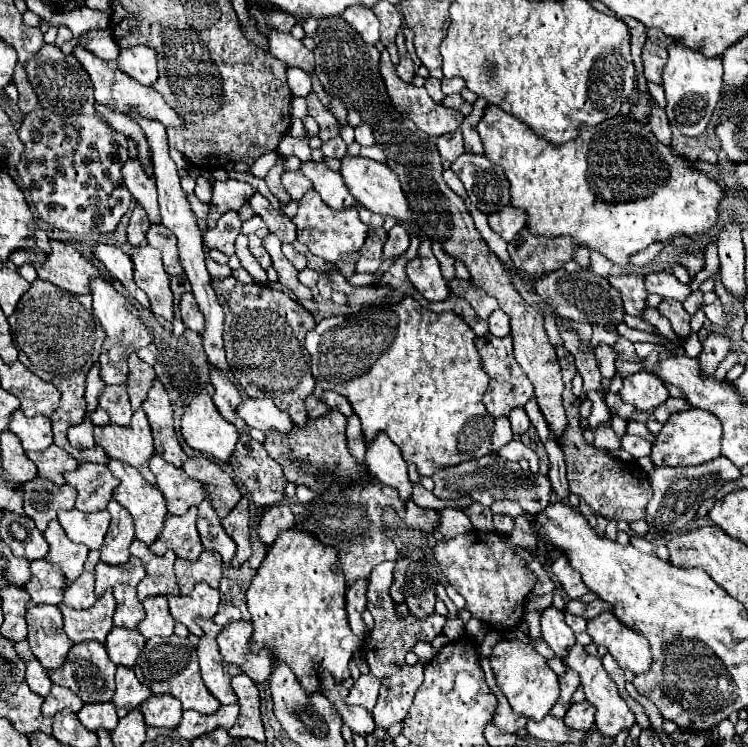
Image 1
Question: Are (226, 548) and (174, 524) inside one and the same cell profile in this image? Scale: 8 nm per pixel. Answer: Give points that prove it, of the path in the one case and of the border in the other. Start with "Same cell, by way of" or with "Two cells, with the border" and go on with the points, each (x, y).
Two cells, with the border (198, 506), (198, 517), (196, 526), (199, 530), (199, 535), (201, 536), (201, 543), (203, 544), (204, 550)

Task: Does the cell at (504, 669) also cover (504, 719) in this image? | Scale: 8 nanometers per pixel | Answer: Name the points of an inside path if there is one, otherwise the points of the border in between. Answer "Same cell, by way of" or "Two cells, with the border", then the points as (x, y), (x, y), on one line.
Two cells, with the border (489, 658), (497, 685), (499, 685), (499, 689), (509, 700), (511, 709), (515, 713), (519, 713), (519, 715), (528, 717), (528, 719)

